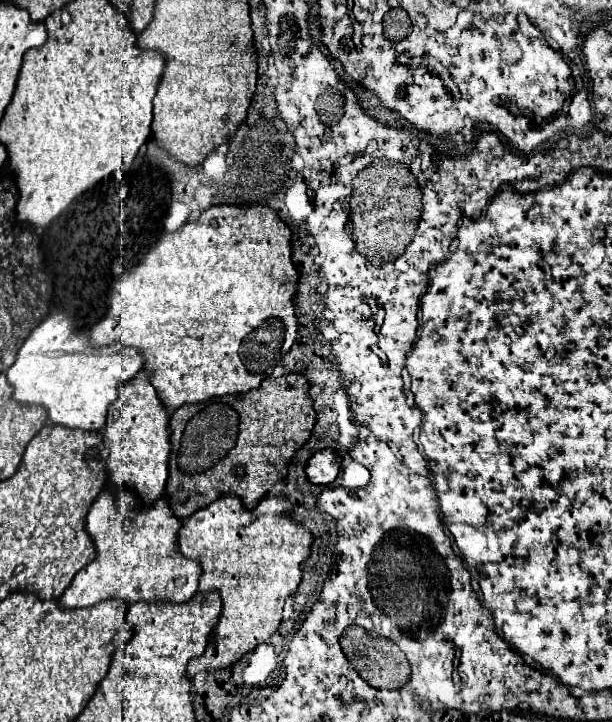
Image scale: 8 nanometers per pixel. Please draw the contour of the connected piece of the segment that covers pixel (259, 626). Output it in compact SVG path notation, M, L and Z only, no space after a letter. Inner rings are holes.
M266 495L254 509L244 509L244 503L240 503L238 497L220 497L220 501L198 509L190 521L184 521L180 533L178 533L178 545L180 553L184 553L190 559L200 561L202 565L202 579L198 591L210 591L218 589L222 595L222 615L218 625L214 627L210 635L210 647L206 653L198 659L194 659L188 665L190 677L198 671L220 671L232 667L242 655L256 649L260 643L272 637L272 633L278 629L282 621L282 607L284 601L296 591L300 579L302 579L302 563L310 557L312 547L312 533L294 519L294 503L290 503L286 497L280 495Z

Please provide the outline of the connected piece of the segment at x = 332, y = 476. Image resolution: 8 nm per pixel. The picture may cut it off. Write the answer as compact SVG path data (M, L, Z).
M332 447L316 451L308 465L306 465L306 475L310 479L310 483L316 485L330 485L336 481L338 471L342 467L342 459L336 455L336 451Z

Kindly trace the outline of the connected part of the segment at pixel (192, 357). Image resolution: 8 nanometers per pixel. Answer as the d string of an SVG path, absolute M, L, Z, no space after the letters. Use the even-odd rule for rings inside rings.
M264 203L212 205L210 209L202 211L196 221L188 221L180 229L176 229L172 233L162 233L156 239L156 243L150 247L150 251L140 259L140 263L136 267L132 267L130 271L124 271L124 275L114 285L114 293L112 293L112 299L110 299L108 313L98 323L94 323L90 327L88 337L98 347L104 347L104 345L108 345L112 341L122 341L124 345L132 345L132 347L140 349L144 353L144 357L146 357L146 365L144 367L146 367L146 371L152 377L152 385L156 387L158 397L162 399L162 403L166 407L178 409L184 403L200 403L200 401L206 401L208 397L214 397L214 395L220 397L220 395L246 393L250 389L256 389L256 387L260 387L260 383L266 377L270 377L274 373L274 367L278 365L280 357L284 359L284 355L290 351L290 347L296 341L296 333L298 333L294 297L296 297L300 273L294 267L294 263L290 261L290 255L292 255L290 239L292 239L290 227L286 223L282 223L280 217L276 215L276 211L270 209Z

